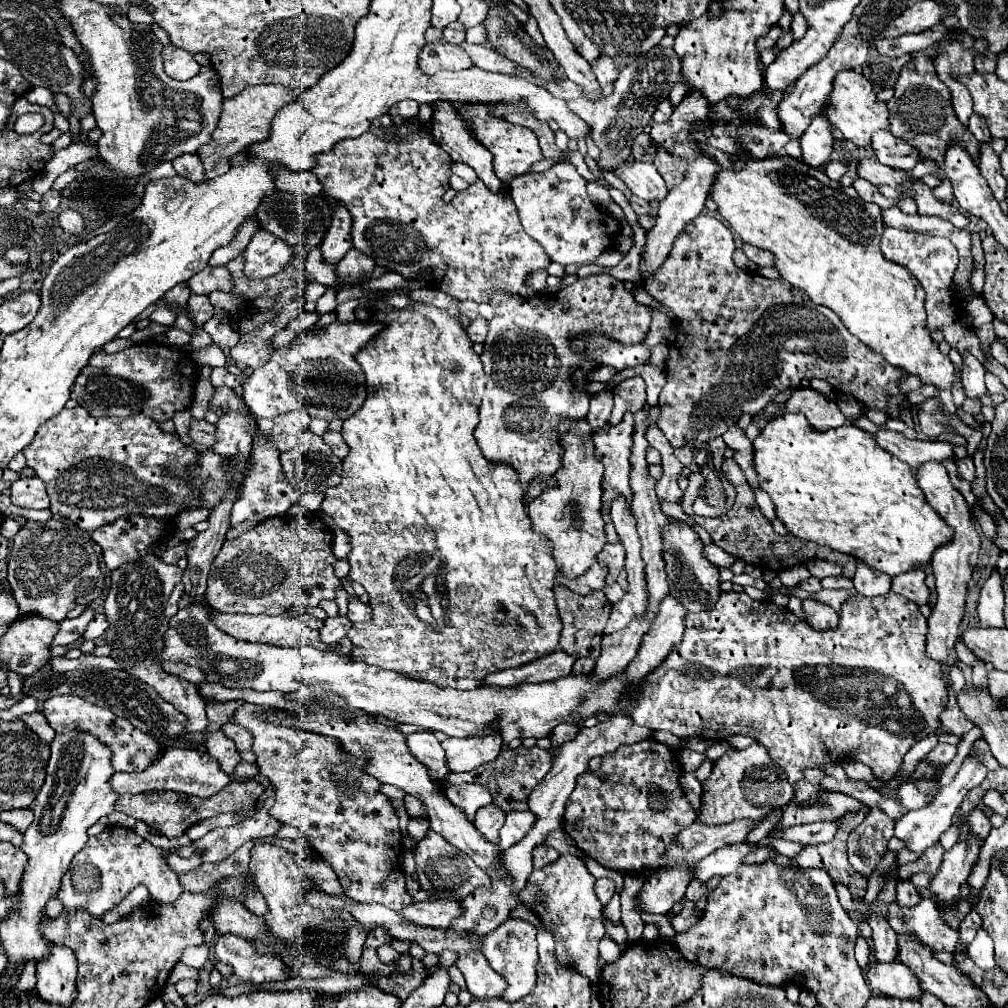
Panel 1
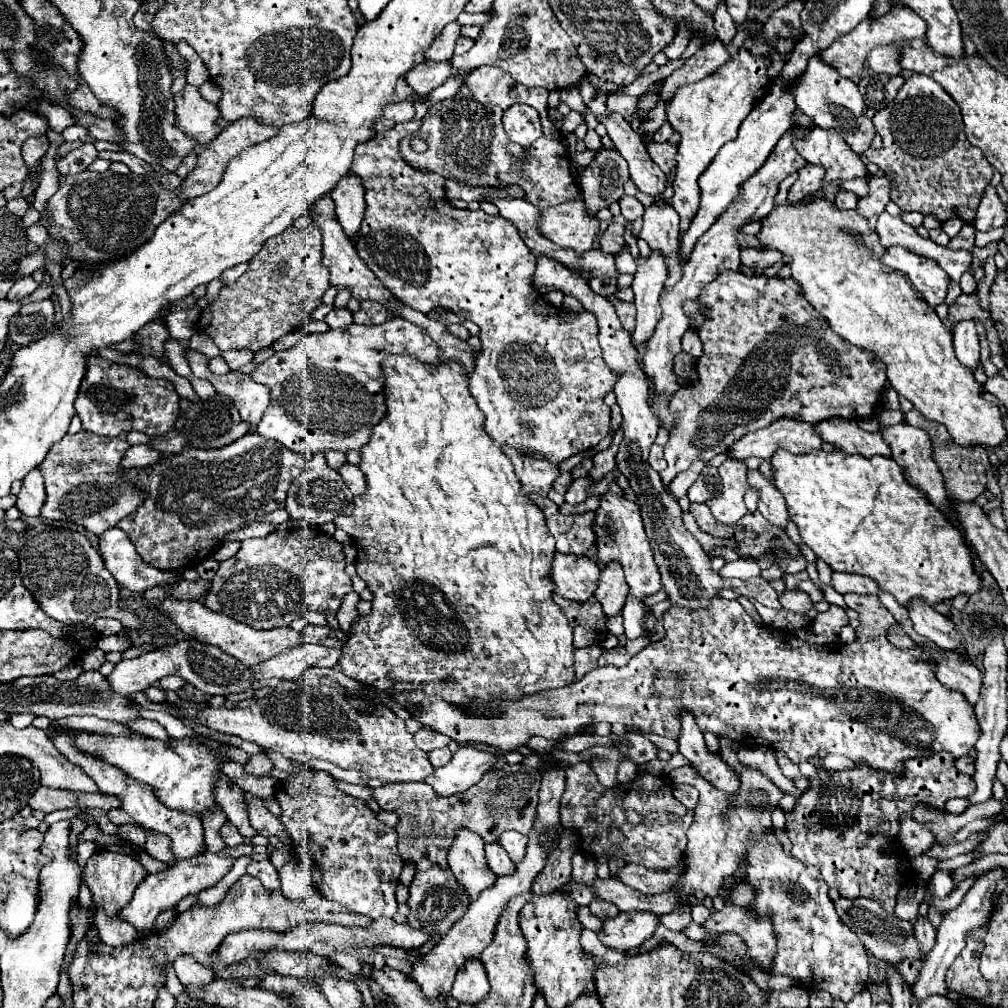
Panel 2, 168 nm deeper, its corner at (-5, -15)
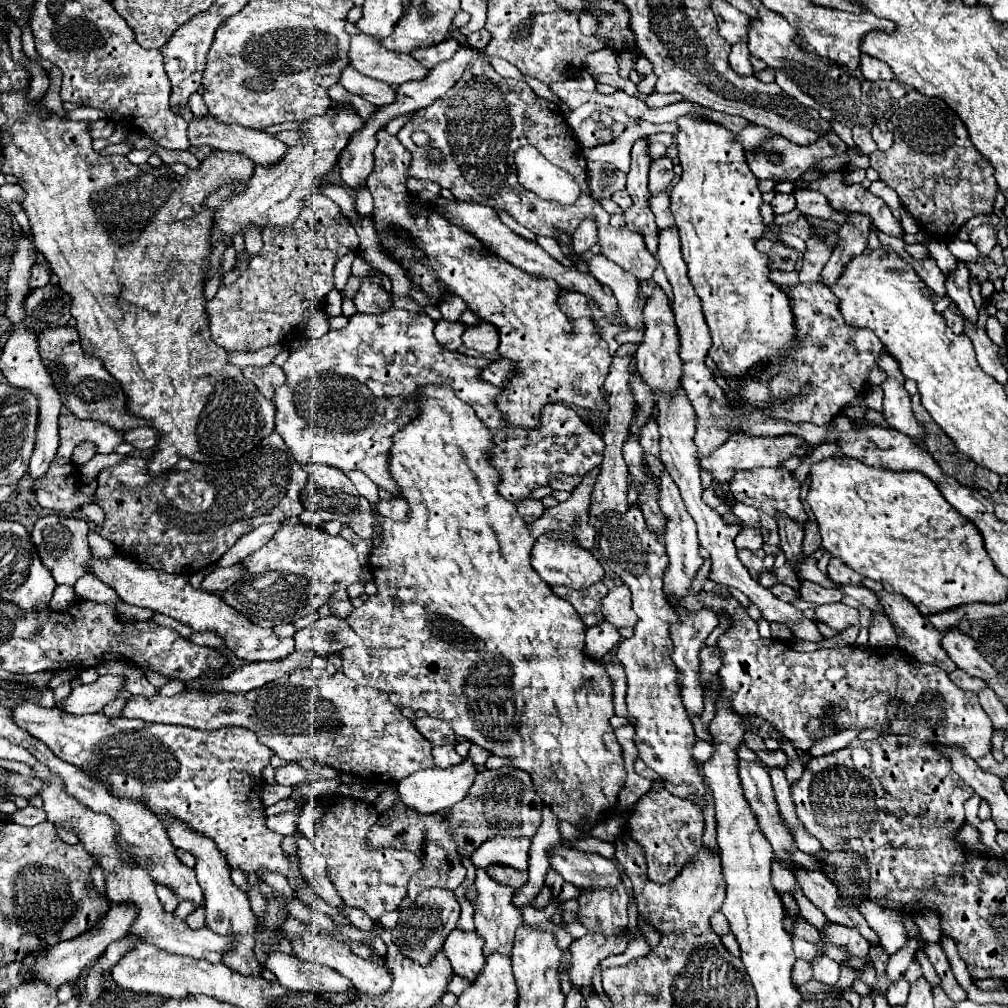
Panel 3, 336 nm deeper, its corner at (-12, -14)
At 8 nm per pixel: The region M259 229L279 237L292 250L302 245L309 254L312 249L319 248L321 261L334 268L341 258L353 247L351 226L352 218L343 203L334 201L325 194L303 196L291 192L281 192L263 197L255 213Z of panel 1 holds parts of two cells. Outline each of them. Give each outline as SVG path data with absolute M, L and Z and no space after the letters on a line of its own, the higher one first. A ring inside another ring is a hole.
M281 192L263 197L255 213L255 220L259 229L272 233L279 237L284 244L288 244L292 250L302 245L309 254L312 249L319 248L321 241L332 224L333 213L339 208L337 201L325 196L325 194L311 194L303 196L291 192Z
M339 202L338 204L339 208L333 213L330 229L326 232L326 236L324 236L319 246L321 261L332 268L337 266L346 252L353 247L351 215L343 203Z

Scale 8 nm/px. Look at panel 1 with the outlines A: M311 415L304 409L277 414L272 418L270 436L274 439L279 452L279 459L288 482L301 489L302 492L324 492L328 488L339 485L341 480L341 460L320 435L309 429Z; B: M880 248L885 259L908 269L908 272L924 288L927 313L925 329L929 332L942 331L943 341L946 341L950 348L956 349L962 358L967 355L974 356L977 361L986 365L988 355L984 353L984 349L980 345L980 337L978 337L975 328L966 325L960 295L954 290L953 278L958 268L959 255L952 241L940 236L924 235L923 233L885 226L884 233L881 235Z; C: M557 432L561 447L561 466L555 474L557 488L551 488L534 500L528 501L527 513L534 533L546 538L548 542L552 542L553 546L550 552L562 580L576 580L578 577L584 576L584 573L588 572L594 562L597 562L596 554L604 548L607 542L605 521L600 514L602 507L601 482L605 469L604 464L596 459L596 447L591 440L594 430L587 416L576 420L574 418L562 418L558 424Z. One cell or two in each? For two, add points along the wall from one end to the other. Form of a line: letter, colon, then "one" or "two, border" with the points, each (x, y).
A: two, border (308, 427), (299, 437), (297, 444), (279, 452)
B: one
C: one

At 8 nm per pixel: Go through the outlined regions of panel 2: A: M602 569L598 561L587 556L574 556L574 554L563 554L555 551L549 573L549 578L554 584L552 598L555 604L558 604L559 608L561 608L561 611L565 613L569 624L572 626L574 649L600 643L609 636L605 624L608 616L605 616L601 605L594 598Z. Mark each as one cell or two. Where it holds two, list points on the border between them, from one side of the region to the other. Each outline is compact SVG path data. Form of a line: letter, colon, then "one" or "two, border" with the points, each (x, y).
A: two, border (554, 593), (567, 599), (575, 600), (583, 600), (591, 595), (593, 596)

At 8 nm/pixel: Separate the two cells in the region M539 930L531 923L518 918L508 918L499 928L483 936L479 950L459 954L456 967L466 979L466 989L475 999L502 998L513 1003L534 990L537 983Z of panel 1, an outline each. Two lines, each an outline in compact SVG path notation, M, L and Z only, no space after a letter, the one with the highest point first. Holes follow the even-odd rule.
M508 918L499 928L494 929L487 936L483 936L479 951L484 954L490 967L496 974L504 977L508 983L508 989L501 997L504 1001L513 1003L534 990L537 983L537 965L538 965L538 943L537 934L539 930L531 923L518 918Z
M479 950L468 954L459 954L456 967L466 979L466 989L475 999L492 1000L501 998L508 989L508 983L488 964L488 960Z

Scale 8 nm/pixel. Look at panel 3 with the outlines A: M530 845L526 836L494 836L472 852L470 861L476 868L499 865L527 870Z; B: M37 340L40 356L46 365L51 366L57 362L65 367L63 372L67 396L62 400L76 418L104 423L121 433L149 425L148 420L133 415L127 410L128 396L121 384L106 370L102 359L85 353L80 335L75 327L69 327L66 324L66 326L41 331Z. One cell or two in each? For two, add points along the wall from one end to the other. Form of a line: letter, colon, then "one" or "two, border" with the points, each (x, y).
A: one
B: one

